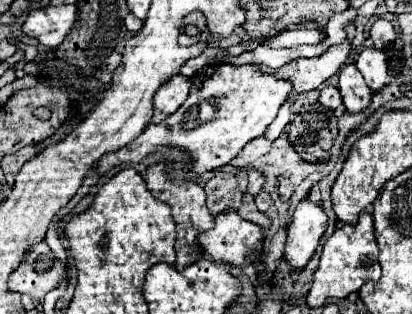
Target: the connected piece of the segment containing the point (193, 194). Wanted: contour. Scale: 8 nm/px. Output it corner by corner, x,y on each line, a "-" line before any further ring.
158,163
158,165
154,165
154,167
148,169
148,173
146,173
146,185
148,185
150,193
158,201
170,205
170,209
172,209
172,215
174,215
174,221
176,221
176,227
178,227
178,239
176,239
176,255
178,255
178,259
176,259
176,269
182,271
184,267
196,263
198,257
200,257
198,235
214,227
214,217
208,213
208,207
204,205
204,199
206,199
204,189
200,185
196,185
196,183
176,185
172,181
168,181
166,179
166,165
164,163

